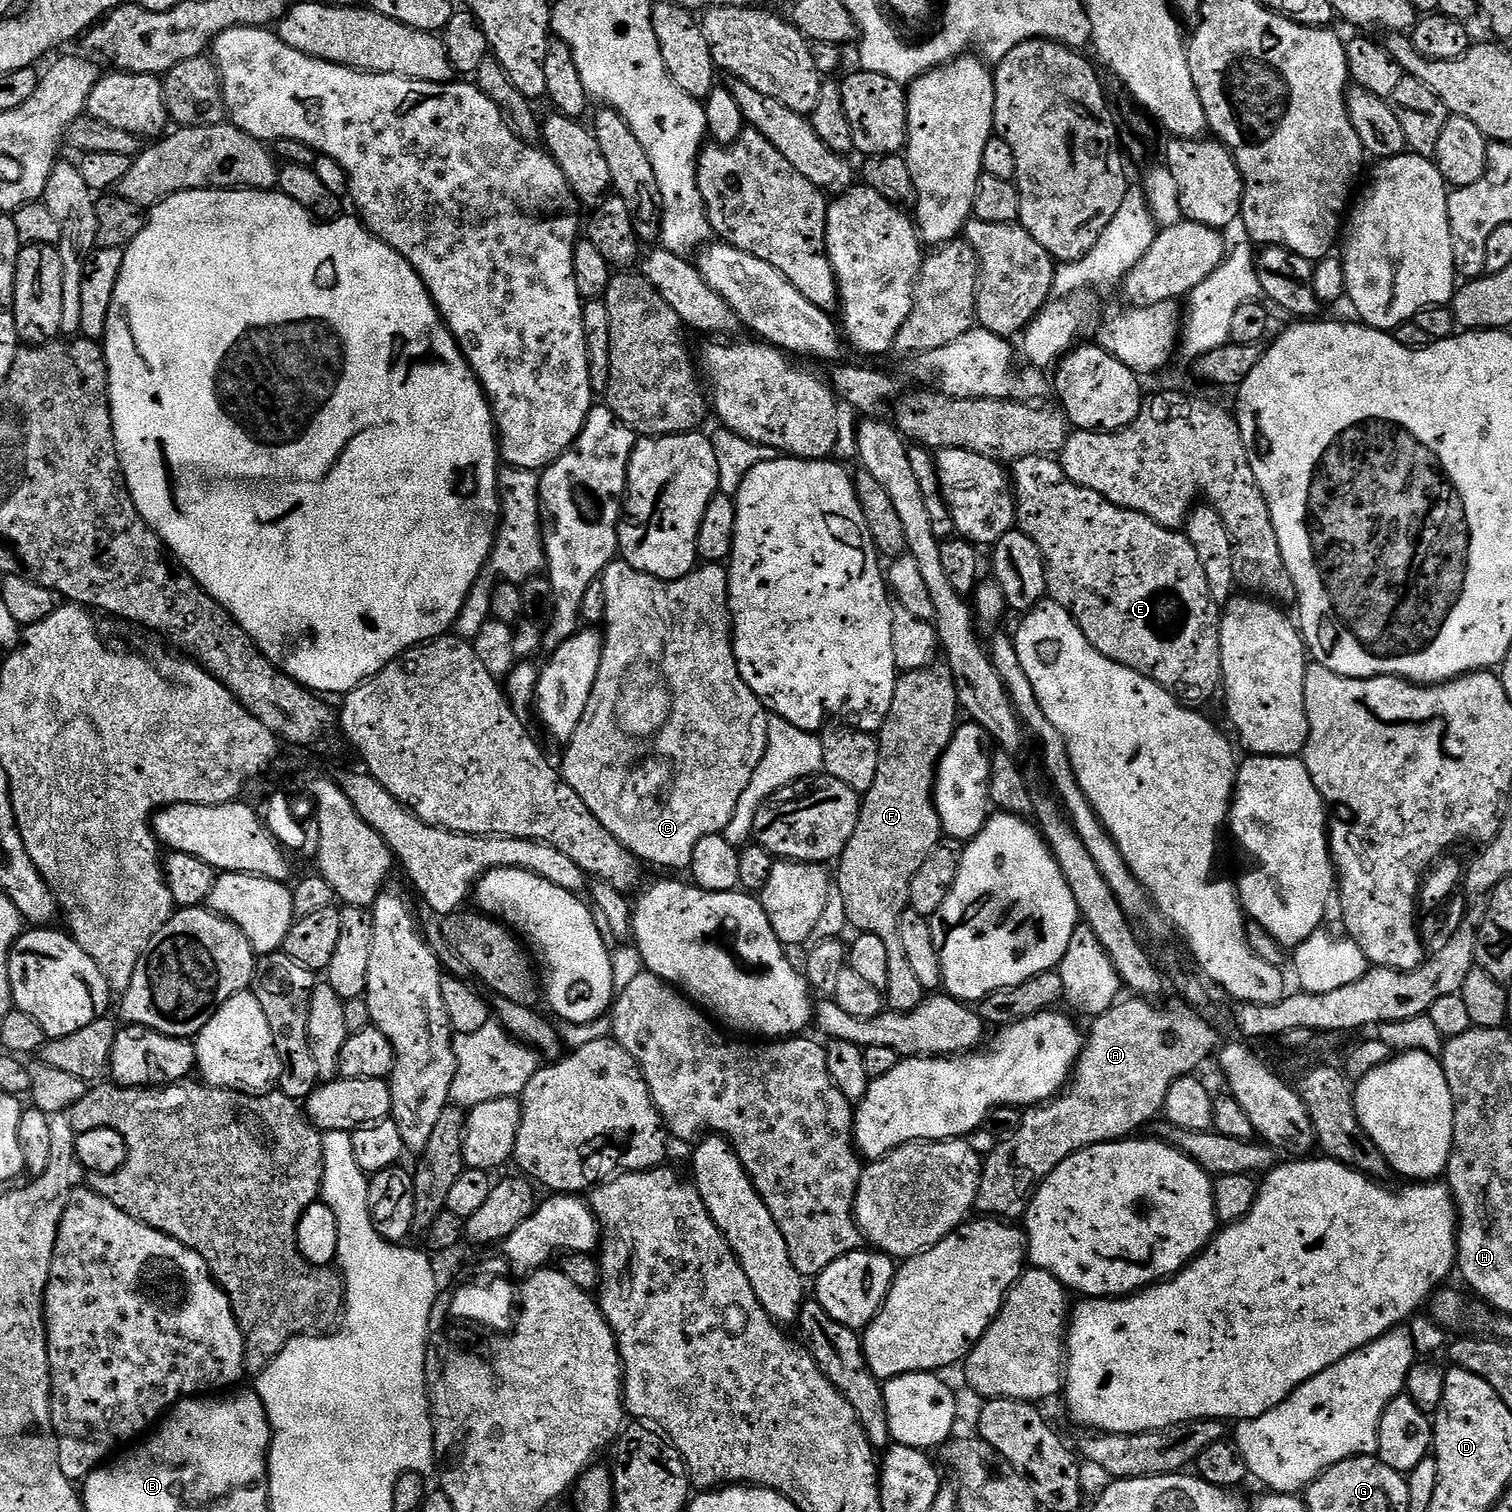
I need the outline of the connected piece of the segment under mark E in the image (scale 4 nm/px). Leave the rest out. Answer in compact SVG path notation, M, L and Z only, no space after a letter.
M1031 456L1015 461L1016 476L1014 472L1014 495L1016 498L1016 523L1019 531L1025 532L1040 548L1046 570L1046 582L1048 583L1047 595L1058 606L1062 606L1078 622L1082 634L1093 646L1106 658L1150 678L1156 684L1170 693L1174 699L1185 706L1204 706L1212 695L1217 695L1221 687L1220 678L1220 618L1221 609L1210 598L1210 586L1206 586L1206 574L1202 571L1202 562L1198 562L1198 554L1194 546L1190 546L1188 537L1183 531L1164 528L1158 522L1151 520L1146 514L1135 512L1129 508L1119 508L1114 502L1102 498L1089 488L1083 488L1065 480L1064 471L1059 463L1050 456Z

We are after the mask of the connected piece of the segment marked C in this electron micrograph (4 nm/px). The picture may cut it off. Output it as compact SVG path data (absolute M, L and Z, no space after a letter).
M617 558L604 569L603 584L604 628L602 627L602 635L604 649L602 650L602 666L598 666L598 678L594 678L594 690L590 690L590 702L586 705L586 714L582 714L582 722L578 722L578 730L574 730L574 734L566 742L565 748L568 749L564 752L562 775L565 782L574 790L574 794L578 794L578 798L582 798L582 802L586 802L586 806L590 806L590 814L594 814L594 818L598 822L602 822L602 826L614 838L618 838L618 842L622 842L622 846L629 848L641 862L645 865L657 864L660 868L682 868L682 870L688 870L691 866L691 859L694 858L694 848L698 845L698 842L701 842L702 838L706 838L708 835L721 835L724 827L730 822L730 818L734 818L734 810L738 806L738 798L742 798L742 793L746 790L746 786L750 786L750 778L754 778L754 770L758 770L758 762L762 762L762 754L768 745L770 713L765 708L764 703L750 690L750 686L746 686L746 682L736 668L736 657L732 655L732 618L728 611L728 570L724 564L704 564L699 570L693 570L689 576L684 576L680 580L661 582L652 576L642 576L636 569L635 564L623 558Z

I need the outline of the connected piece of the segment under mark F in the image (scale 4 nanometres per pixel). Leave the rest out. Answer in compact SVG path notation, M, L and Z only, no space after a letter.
M940 662L930 668L903 673L894 686L894 702L890 702L890 710L884 719L884 725L878 733L880 757L878 758L878 774L874 777L874 786L863 793L860 801L860 817L858 826L854 826L854 834L850 842L846 842L846 850L840 855L838 867L834 872L834 884L842 894L845 902L845 914L848 924L856 927L857 933L874 934L874 938L882 938L886 945L886 955L890 971L886 989L886 1004L893 1012L911 1012L926 999L926 990L922 982L918 982L914 970L910 970L910 962L906 959L906 946L902 938L898 938L898 922L904 912L909 911L908 895L910 882L914 874L918 874L918 866L930 858L930 850L934 850L942 839L942 829L934 793L936 791L936 765L940 763L946 746L950 746L952 736L958 727L958 705L956 703L956 683L947 663Z

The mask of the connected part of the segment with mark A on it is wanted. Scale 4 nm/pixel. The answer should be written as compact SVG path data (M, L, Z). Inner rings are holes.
M1124 998L1091 1021L1092 1029L1086 1032L1071 1083L1056 1099L1027 1109L1021 1115L1024 1117L1021 1118L1016 1133L1009 1140L1002 1141L989 1156L983 1157L976 1195L977 1213L1027 1212L1028 1204L1042 1181L1055 1168L1062 1166L1066 1158L1095 1144L1131 1137L1139 1133L1136 1131L1143 1124L1151 1125L1163 1113L1166 1094L1172 1083L1184 1076L1193 1075L1197 1071L1195 1068L1202 1067L1211 1056L1213 1059L1218 1048L1216 1032L1204 1021L1205 1017L1201 1013L1183 1002L1177 1003L1177 1008L1159 1008L1156 1004L1159 1003L1148 998Z

